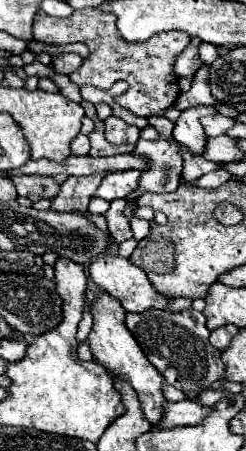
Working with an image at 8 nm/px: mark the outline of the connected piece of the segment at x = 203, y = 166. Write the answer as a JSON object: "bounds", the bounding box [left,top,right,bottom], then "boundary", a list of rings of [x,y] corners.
{"bounds":[182,148,222,182],"boundary":[[[182,148],[182,156],[184,156],[184,174],[182,174],[182,178],[186,182],[194,182],[204,174],[222,168],[222,164],[218,164],[218,162],[210,162],[202,156],[192,156],[186,148]]]}

